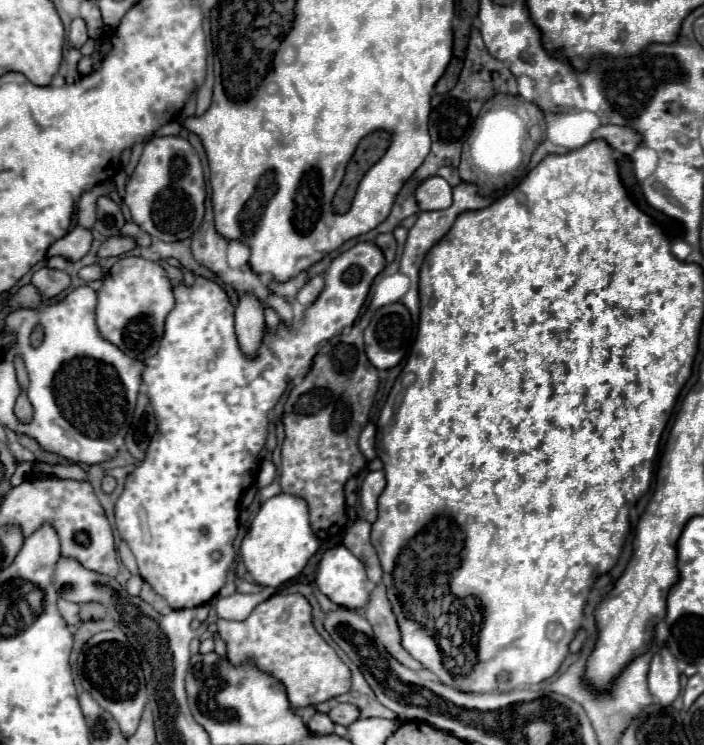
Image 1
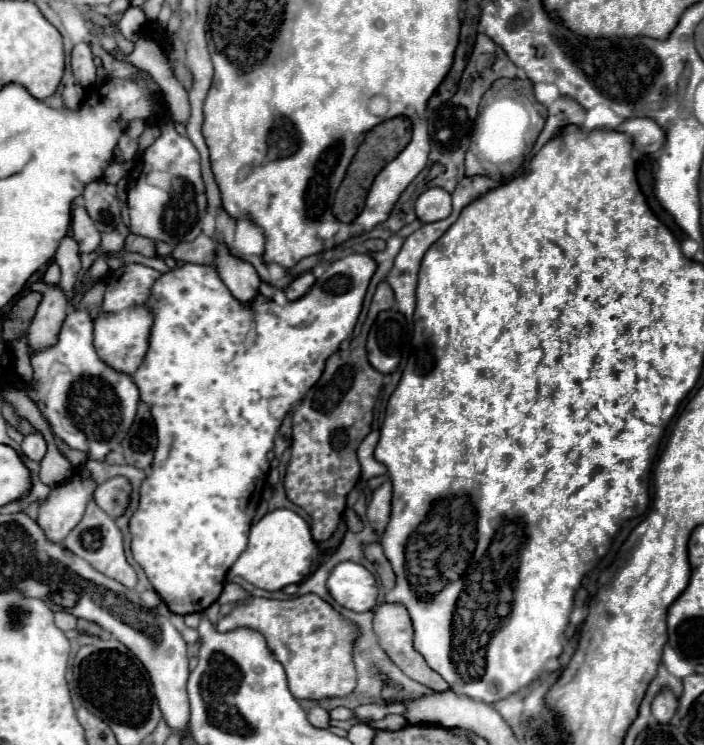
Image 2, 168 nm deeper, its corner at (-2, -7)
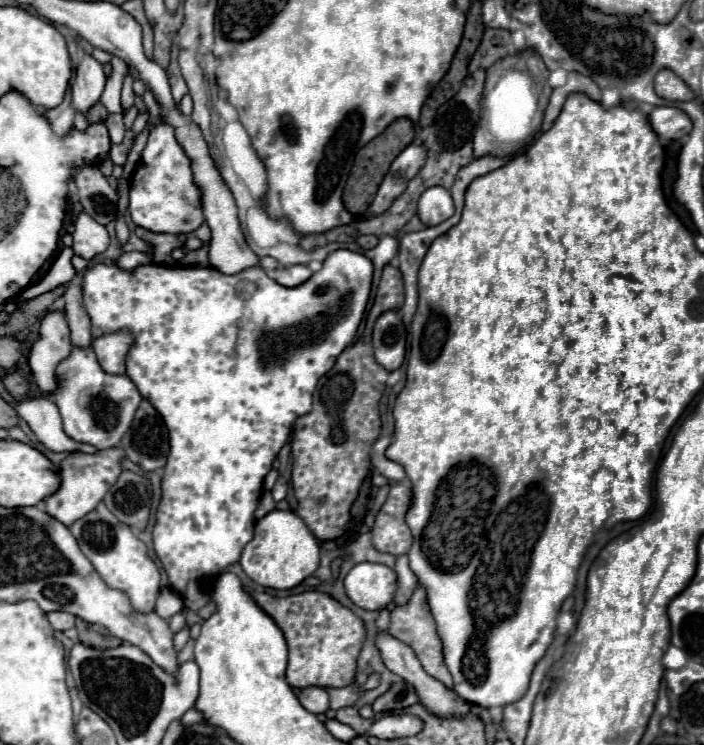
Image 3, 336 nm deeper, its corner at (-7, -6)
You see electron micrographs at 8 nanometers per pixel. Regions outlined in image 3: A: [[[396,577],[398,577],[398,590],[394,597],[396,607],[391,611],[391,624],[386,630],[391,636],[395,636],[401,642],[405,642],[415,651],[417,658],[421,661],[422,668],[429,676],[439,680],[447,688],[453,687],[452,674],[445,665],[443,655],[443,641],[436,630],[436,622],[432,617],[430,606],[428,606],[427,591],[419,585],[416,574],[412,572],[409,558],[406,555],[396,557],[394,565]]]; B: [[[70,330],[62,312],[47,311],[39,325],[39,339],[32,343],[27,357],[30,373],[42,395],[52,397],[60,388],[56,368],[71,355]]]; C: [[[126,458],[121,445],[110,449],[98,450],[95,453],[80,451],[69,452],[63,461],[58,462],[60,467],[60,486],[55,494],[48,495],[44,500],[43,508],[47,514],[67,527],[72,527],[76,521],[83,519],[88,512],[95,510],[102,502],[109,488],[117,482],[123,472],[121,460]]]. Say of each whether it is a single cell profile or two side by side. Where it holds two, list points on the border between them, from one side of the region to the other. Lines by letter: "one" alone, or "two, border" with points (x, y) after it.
A: two, border (419, 585), (412, 592), (406, 603), (396, 606)
B: one
C: one

